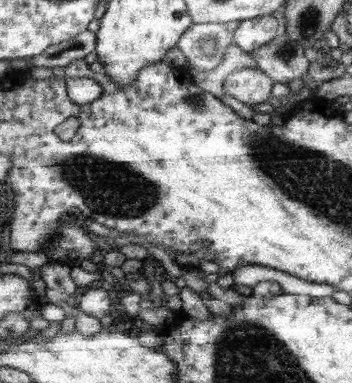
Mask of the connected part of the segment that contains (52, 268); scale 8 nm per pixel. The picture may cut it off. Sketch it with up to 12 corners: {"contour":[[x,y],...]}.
{"contour":[[47,262],[40,277],[47,283],[49,303],[69,296],[77,300],[84,288],[71,278],[71,265]]}

